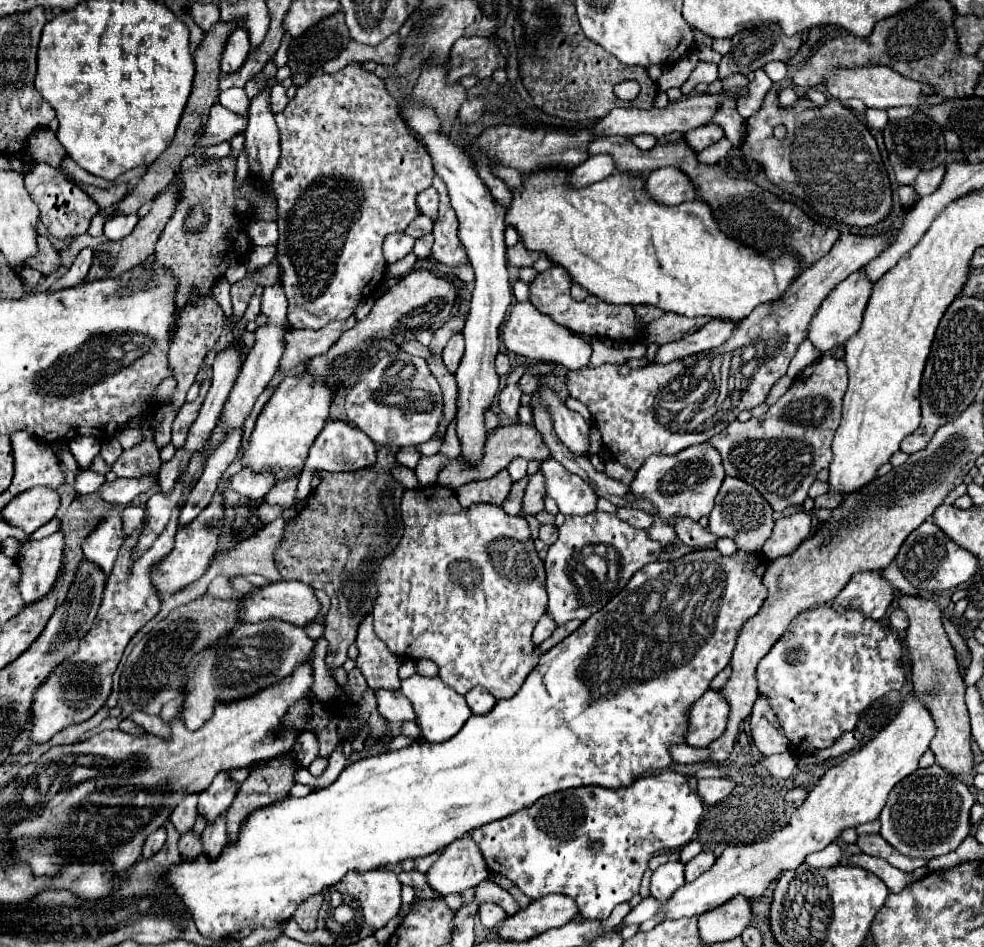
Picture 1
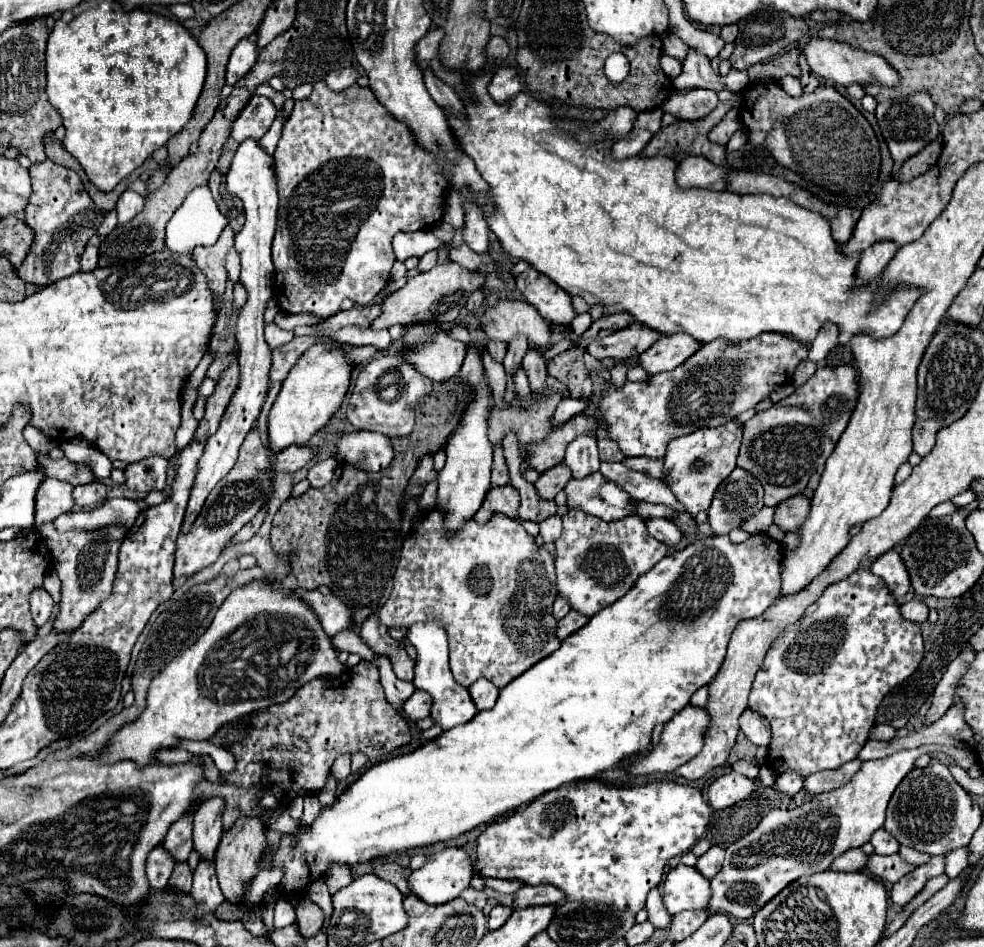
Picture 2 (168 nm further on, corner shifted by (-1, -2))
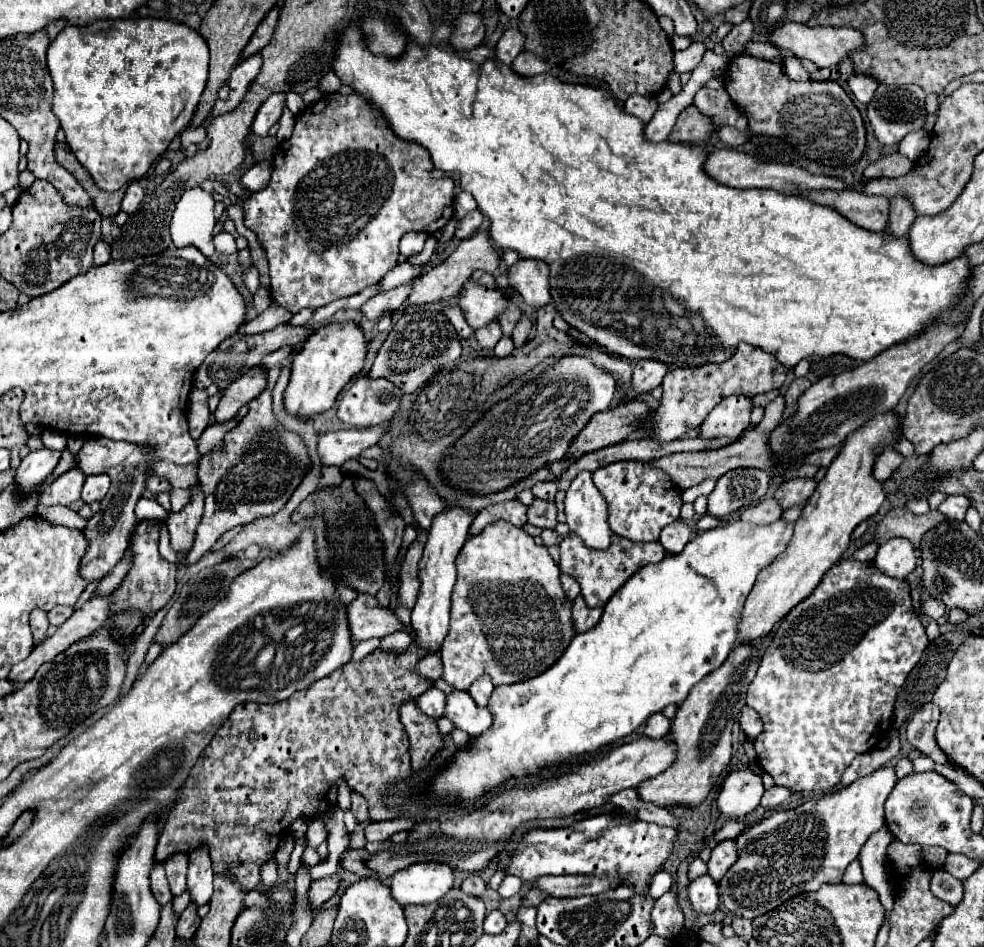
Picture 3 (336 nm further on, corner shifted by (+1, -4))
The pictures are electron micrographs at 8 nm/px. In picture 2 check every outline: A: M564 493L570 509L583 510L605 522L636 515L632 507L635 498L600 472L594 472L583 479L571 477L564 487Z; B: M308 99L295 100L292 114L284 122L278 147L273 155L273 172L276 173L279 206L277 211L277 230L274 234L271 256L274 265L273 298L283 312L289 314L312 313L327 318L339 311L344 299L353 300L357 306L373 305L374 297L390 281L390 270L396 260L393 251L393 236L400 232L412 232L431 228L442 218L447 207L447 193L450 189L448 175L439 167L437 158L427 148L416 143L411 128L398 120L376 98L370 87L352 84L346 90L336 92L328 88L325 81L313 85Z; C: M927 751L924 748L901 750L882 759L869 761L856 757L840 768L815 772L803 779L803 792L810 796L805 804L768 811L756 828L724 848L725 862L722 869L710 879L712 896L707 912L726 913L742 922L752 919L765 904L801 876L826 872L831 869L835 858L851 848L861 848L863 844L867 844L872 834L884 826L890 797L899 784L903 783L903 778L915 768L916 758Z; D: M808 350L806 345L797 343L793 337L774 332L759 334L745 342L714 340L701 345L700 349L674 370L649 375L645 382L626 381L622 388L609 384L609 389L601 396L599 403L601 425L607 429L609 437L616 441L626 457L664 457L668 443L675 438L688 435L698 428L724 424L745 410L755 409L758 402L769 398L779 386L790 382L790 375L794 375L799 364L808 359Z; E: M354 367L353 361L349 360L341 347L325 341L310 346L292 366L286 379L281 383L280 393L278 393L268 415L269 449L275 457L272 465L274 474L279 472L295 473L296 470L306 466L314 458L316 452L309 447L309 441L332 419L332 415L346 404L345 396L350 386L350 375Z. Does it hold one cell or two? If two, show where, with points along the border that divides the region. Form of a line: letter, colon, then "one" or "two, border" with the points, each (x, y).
A: one
B: one
C: two, border (864, 761), (849, 780), (842, 785), (810, 796)
D: one
E: two, border (308, 445), (292, 444), (274, 454)

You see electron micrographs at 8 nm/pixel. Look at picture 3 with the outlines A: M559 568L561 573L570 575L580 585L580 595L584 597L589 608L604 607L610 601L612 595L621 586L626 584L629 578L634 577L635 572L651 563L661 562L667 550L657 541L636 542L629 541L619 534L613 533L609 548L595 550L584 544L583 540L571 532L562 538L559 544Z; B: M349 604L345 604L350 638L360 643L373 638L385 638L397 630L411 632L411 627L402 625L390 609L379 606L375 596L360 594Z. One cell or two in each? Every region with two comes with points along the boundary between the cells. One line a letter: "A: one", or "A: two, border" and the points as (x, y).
A: one
B: one

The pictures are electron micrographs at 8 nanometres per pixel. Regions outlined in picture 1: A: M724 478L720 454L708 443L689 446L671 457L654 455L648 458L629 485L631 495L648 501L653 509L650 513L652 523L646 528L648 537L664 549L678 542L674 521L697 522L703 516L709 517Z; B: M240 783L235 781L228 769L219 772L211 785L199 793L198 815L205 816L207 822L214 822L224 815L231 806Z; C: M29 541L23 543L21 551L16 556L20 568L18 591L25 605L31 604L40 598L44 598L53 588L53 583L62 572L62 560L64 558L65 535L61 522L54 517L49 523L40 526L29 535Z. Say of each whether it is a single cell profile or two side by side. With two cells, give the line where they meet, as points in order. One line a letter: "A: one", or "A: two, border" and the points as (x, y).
A: one
B: one
C: two, border (61, 528), (59, 527), (53, 533), (41, 539), (29, 541)

